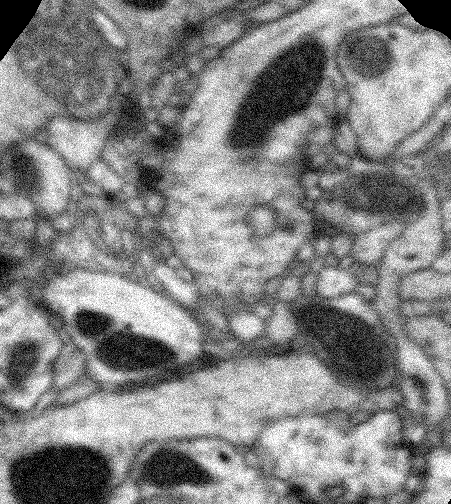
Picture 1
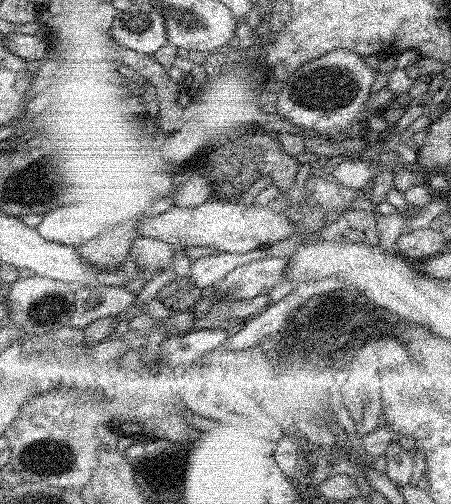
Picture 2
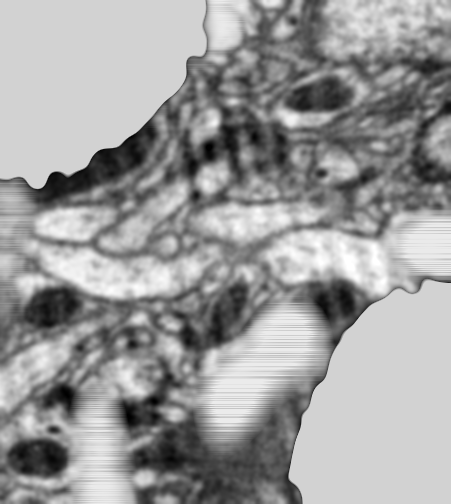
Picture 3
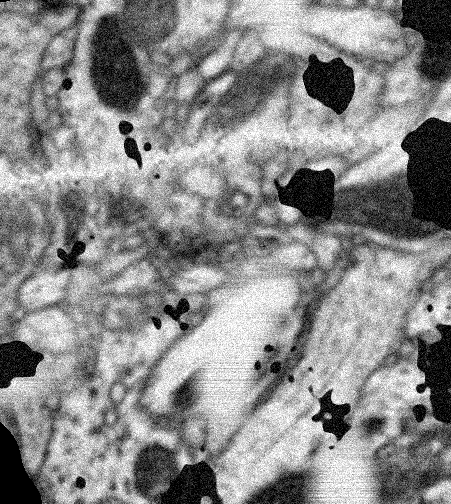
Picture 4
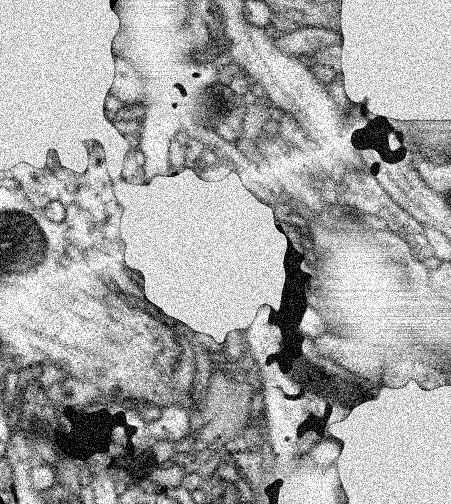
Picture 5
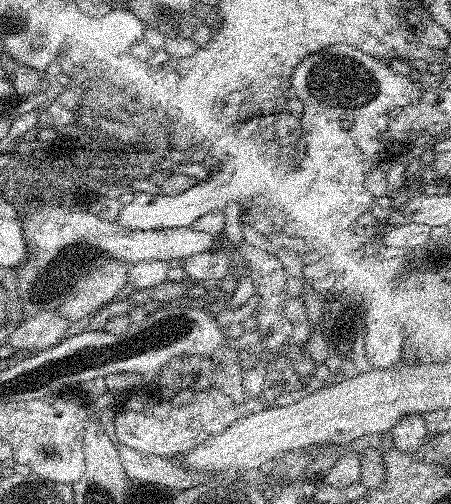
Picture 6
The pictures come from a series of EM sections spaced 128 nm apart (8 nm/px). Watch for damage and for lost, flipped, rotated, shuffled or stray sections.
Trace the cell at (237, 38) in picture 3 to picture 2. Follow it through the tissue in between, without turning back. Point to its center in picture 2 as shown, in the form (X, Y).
(195, 21)

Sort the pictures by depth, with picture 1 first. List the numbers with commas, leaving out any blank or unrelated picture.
1, 4, 5, 6, 2, 3

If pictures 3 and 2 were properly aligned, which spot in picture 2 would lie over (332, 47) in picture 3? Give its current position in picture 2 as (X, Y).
(322, 44)

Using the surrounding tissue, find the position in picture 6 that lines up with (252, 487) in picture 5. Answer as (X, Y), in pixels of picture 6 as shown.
(4, 151)

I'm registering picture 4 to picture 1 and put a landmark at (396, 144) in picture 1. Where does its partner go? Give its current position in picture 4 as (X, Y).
(228, 38)

